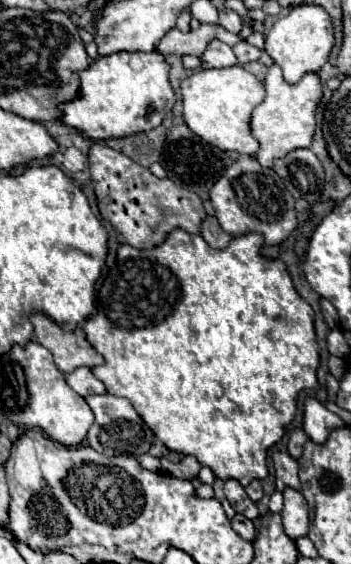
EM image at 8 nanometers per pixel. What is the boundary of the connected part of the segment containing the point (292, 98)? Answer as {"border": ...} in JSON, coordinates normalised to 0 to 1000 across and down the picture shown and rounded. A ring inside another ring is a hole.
{"border":[[[781,113],[758,131],[752,156],[758,156],[758,174],[746,184],[724,191],[712,209],[712,230],[718,230],[718,241],[741,252],[741,266],[729,270],[724,280],[752,298],[775,298],[781,280],[809,280],[821,270],[843,262],[883,259],[895,241],[895,223],[900,223],[895,195],[917,174],[917,152],[912,152],[906,131],[895,128],[872,131],[849,149],[815,149],[803,138],[798,117]]]}

